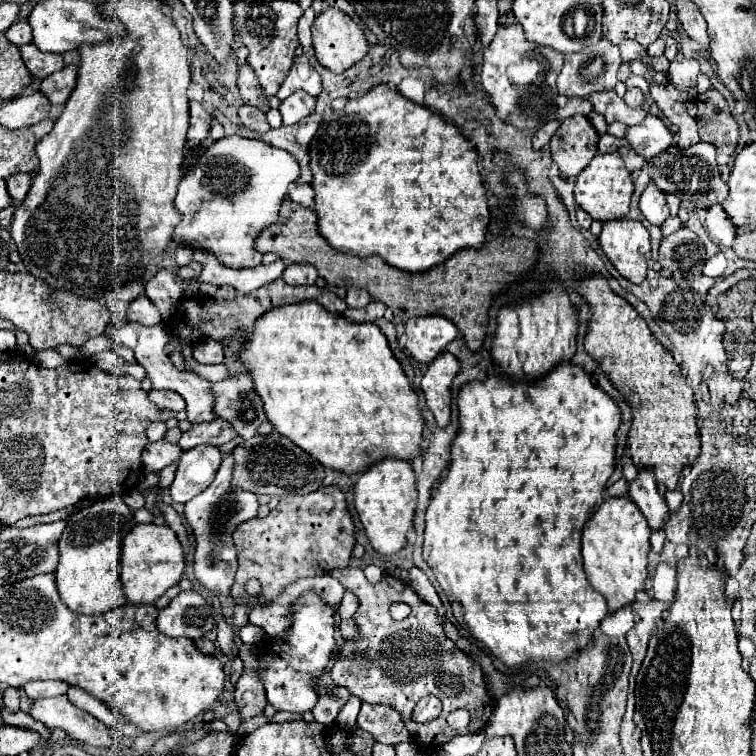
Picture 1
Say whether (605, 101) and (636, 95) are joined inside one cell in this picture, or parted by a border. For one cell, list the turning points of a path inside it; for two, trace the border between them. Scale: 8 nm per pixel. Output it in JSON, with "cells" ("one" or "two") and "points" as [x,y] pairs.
{"cells":"two","points":[[623,98],[623,101],[628,106],[631,106],[633,109],[640,109],[641,107],[645,106]]}

